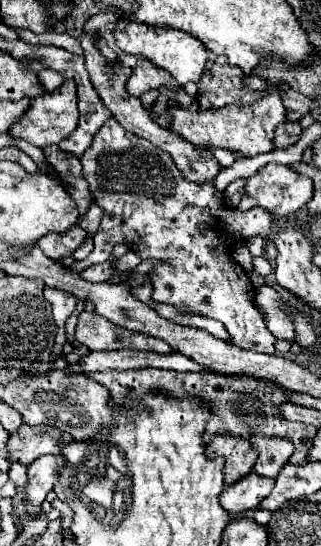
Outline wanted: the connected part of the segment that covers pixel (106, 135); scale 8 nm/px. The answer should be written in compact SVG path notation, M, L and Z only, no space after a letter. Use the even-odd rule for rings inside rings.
M110 118L100 128L100 134L96 134L96 142L92 142L92 146L80 158L80 162L84 168L84 178L90 184L92 198L104 210L104 216L98 232L94 234L94 250L86 260L70 264L68 268L71 271L80 273L92 264L108 262L112 248L116 244L126 244L142 260L146 258L156 260L156 266L150 270L152 300L172 304L182 314L198 314L222 322L230 334L230 344L242 350L264 352L264 354L276 352L274 350L276 338L266 328L264 318L254 304L256 290L248 274L240 268L240 264L230 254L230 248L234 244L246 242L254 236L272 240L274 232L278 230L278 224L274 222L274 216L268 210L250 208L248 212L240 212L238 208L228 208L226 202L216 192L214 180L202 184L186 180L182 172L176 168L176 164L172 162L168 152L156 148L152 142L140 136L130 134L114 118Z

